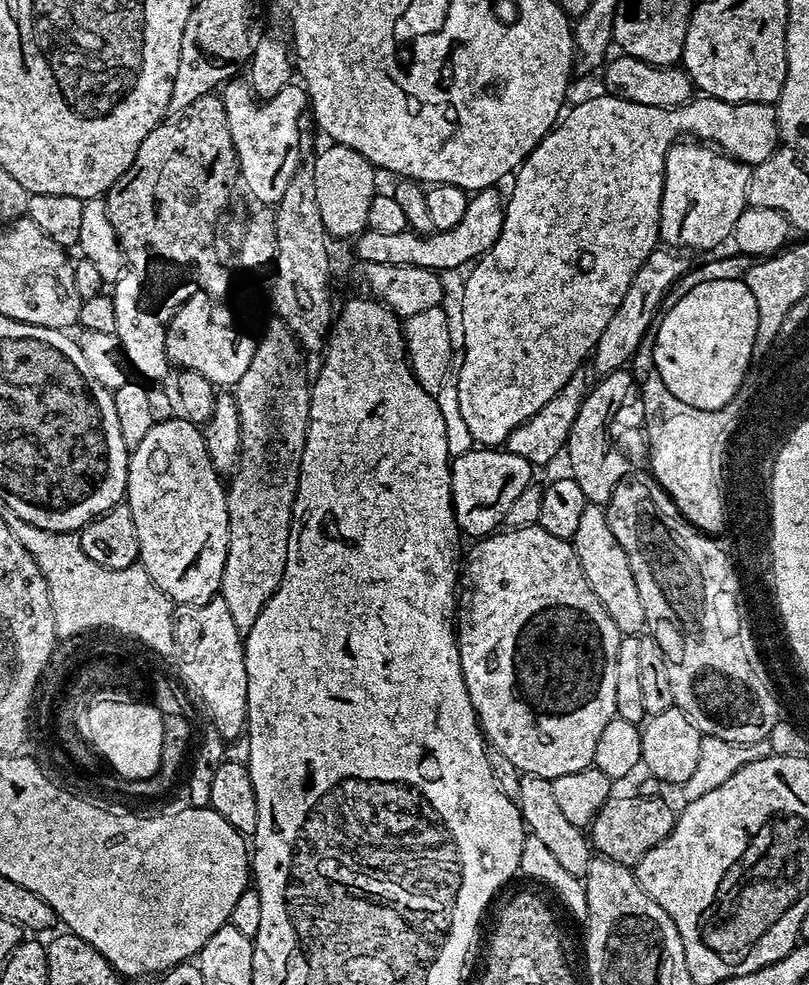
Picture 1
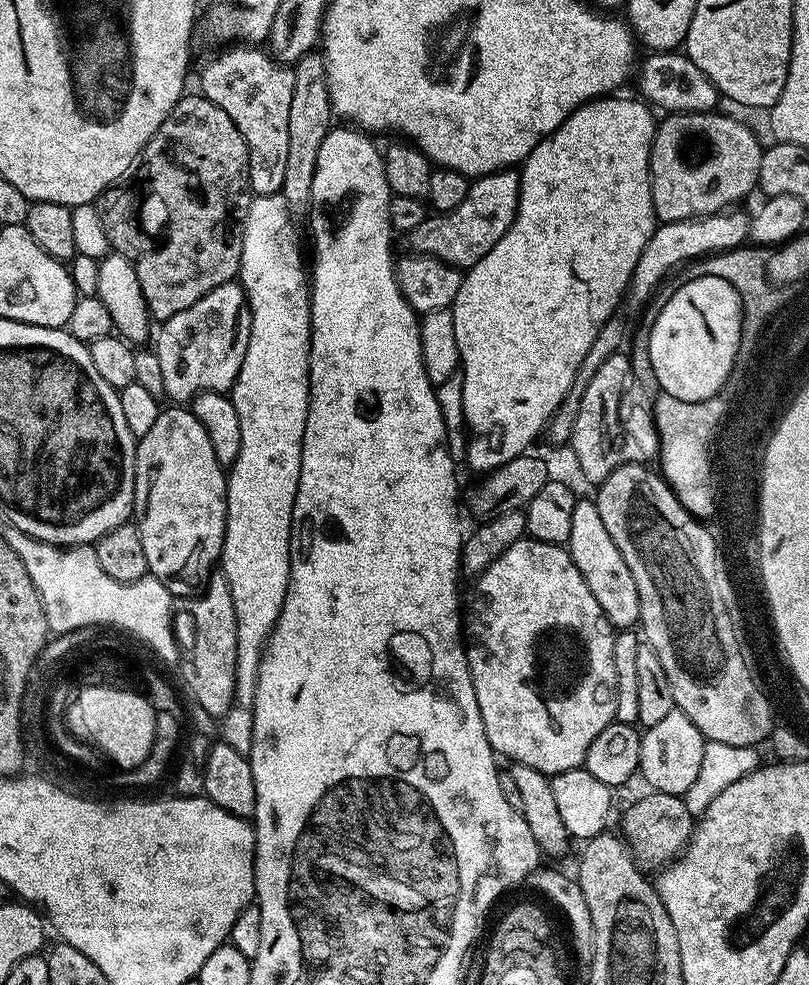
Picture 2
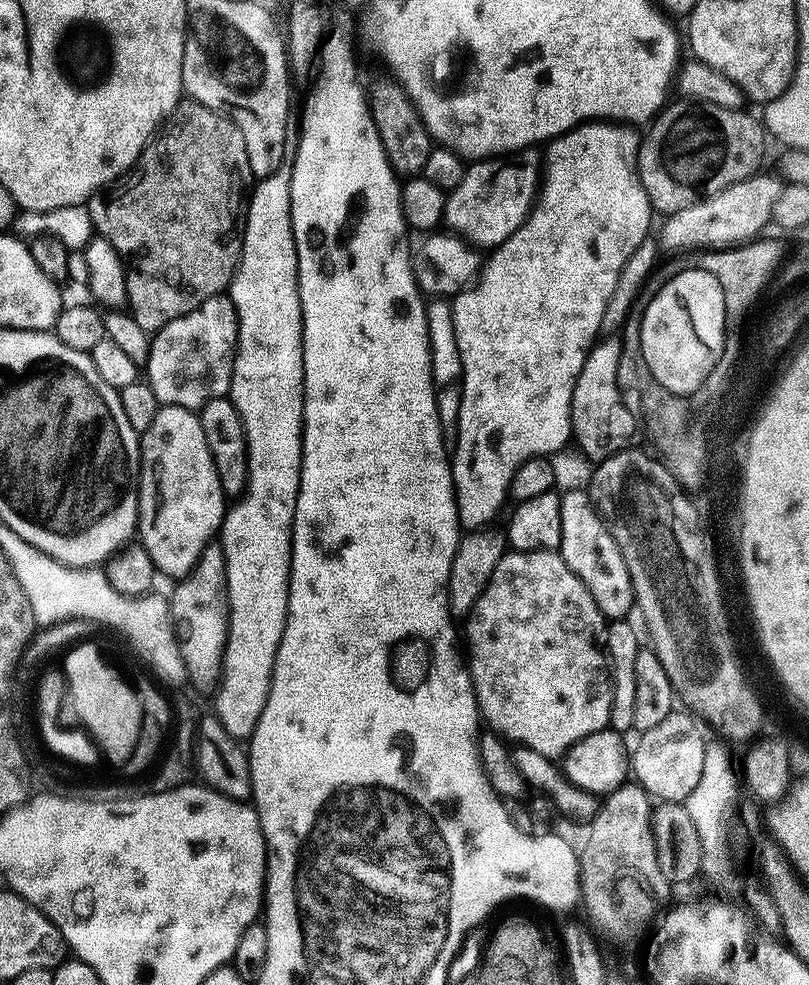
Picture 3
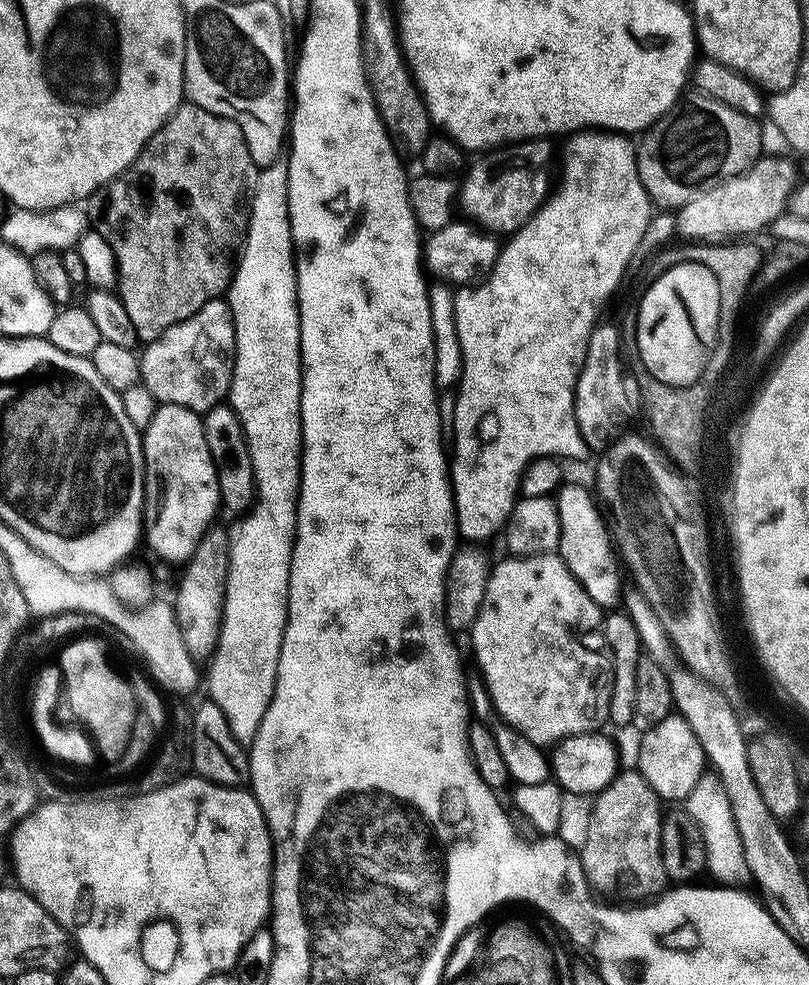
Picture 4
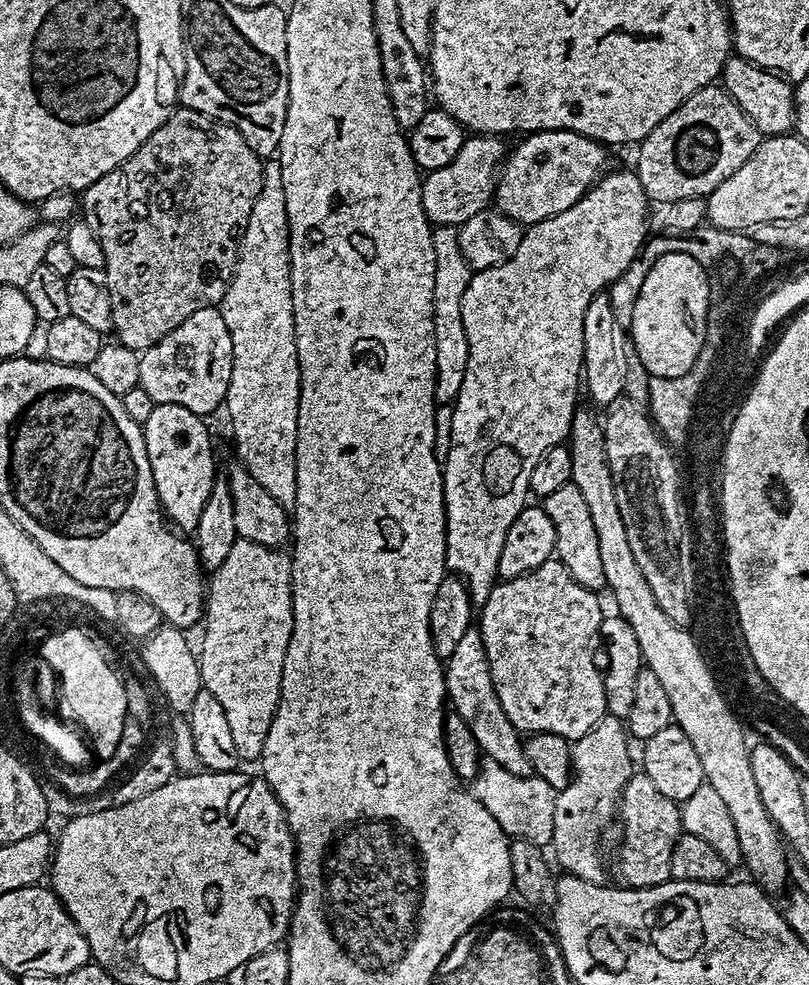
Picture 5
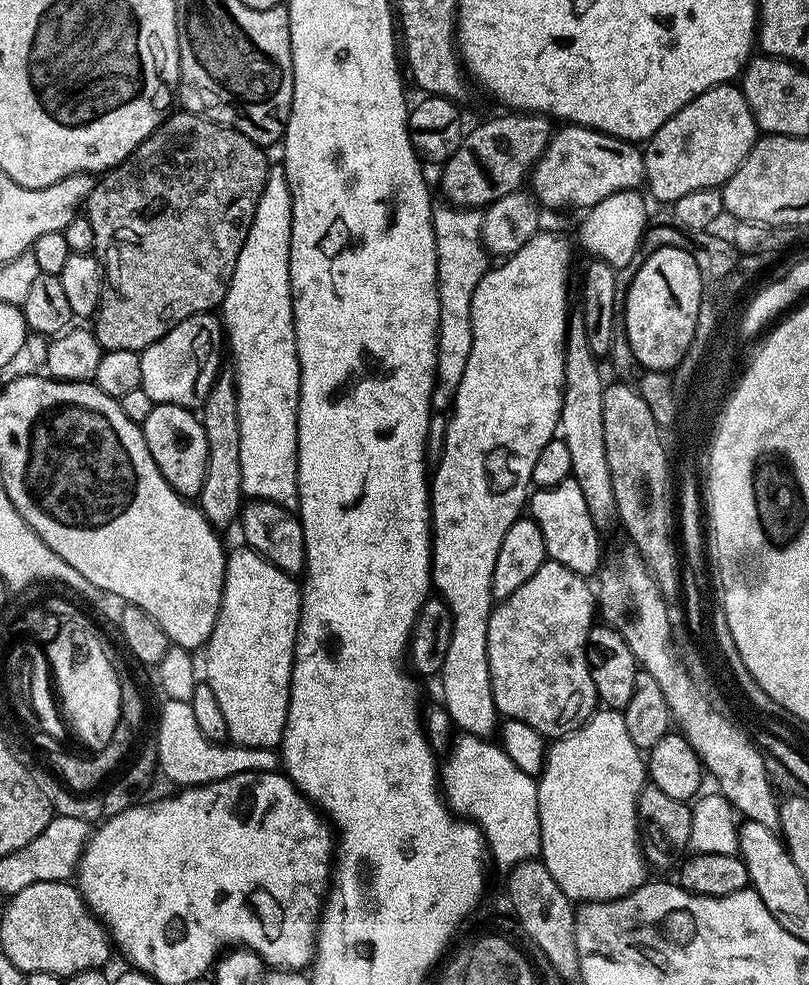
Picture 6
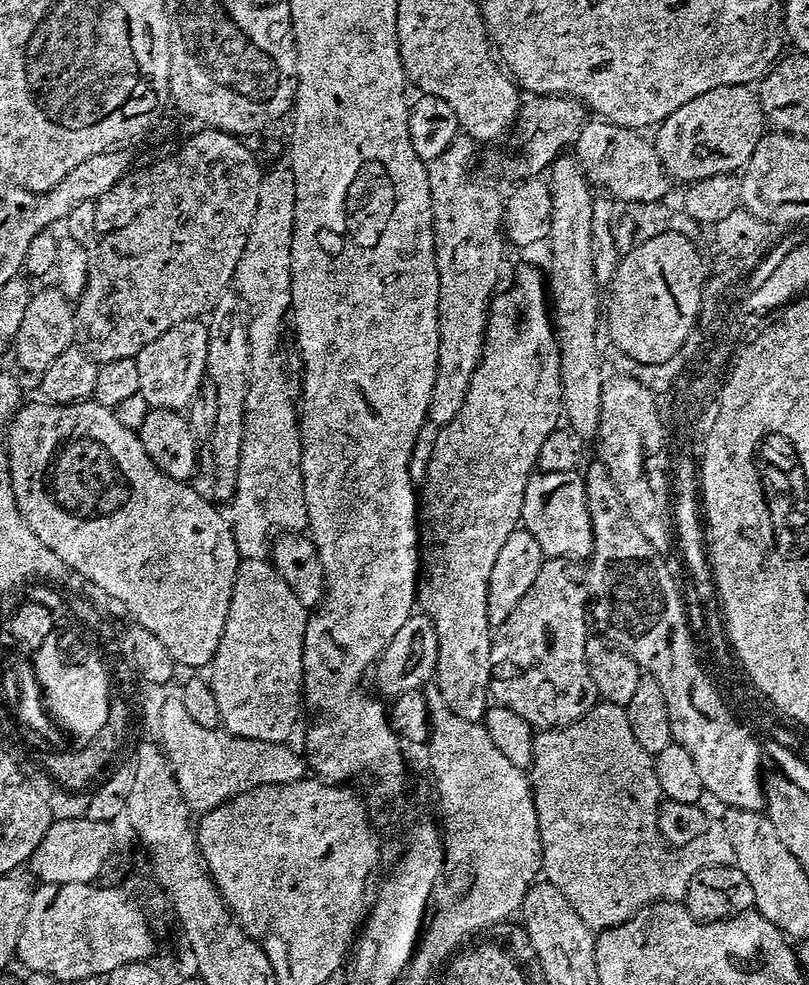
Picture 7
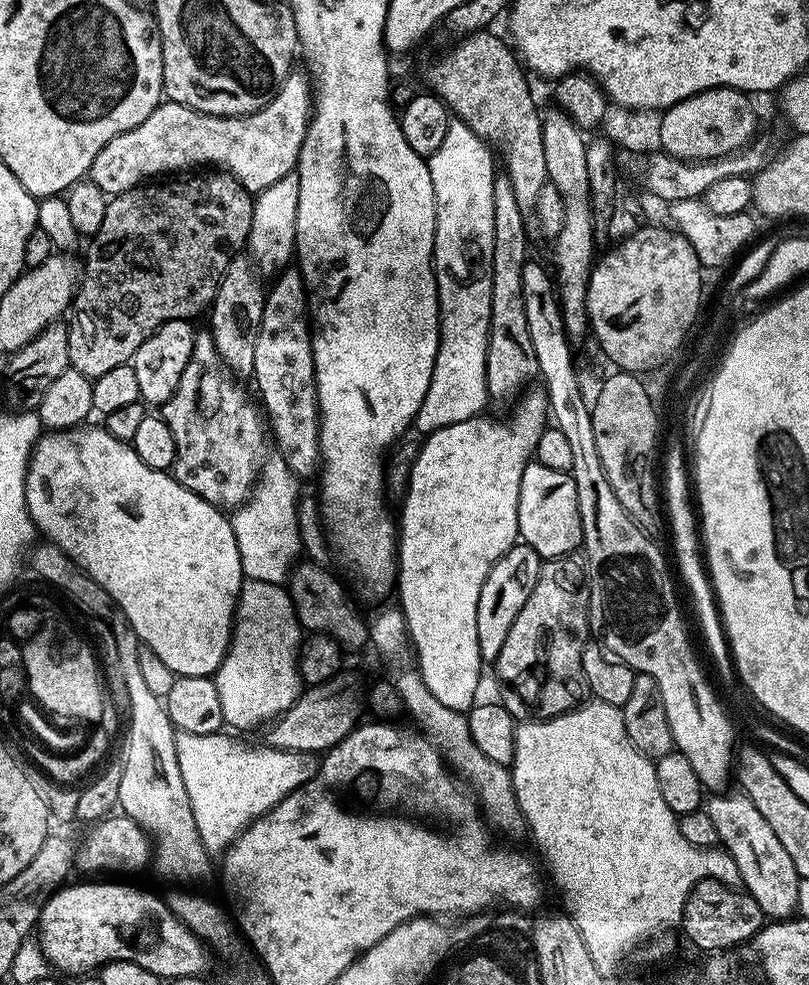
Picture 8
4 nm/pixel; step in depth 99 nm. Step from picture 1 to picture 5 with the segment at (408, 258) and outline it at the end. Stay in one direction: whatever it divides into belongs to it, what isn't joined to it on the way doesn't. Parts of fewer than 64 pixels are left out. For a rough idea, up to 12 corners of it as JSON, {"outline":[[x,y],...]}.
{"outline":[[533,132],[507,153],[496,211],[570,210],[605,171],[599,140]]}

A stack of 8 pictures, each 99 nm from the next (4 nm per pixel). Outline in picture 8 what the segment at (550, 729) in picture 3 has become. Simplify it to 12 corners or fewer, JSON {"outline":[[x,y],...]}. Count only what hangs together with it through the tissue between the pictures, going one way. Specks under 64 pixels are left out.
{"outline":[[544,560],[494,662],[517,718],[589,695],[586,568]]}

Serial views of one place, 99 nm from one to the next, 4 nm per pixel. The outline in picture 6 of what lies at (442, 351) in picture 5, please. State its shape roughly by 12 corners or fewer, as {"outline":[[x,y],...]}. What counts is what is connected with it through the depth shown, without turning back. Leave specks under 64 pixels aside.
{"outline":[[475,208],[432,209],[440,325],[432,407],[451,405],[490,267]]}

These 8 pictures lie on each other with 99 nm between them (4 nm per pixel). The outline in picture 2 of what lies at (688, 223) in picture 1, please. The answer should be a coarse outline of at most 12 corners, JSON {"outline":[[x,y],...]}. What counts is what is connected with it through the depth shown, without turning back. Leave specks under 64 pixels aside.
{"outline":[[674,112],[656,126],[660,224],[731,209],[759,185],[740,120]]}

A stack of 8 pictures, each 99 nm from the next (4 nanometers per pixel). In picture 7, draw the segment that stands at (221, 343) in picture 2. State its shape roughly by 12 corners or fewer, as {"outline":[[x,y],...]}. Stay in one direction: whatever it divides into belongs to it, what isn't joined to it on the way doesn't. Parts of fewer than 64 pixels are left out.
{"outline":[[203,319],[134,357],[149,408],[184,407],[206,380]]}

